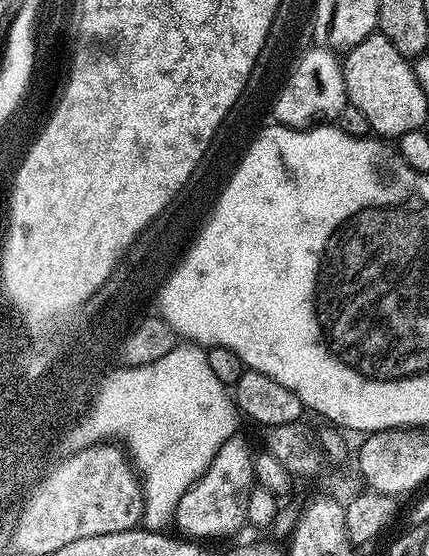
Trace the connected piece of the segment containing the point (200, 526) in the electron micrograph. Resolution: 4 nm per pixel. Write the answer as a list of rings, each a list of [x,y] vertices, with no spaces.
[[[235,435],[227,439],[224,447],[220,447],[220,451],[216,451],[216,459],[212,459],[208,471],[204,471],[200,480],[178,500],[178,507],[174,512],[174,521],[186,532],[183,534],[194,539],[198,539],[196,537],[226,537],[229,533],[234,533],[238,528],[243,528],[246,525],[248,499],[250,493],[256,488],[255,460],[255,454],[250,454],[250,445],[242,438],[242,435]]]

